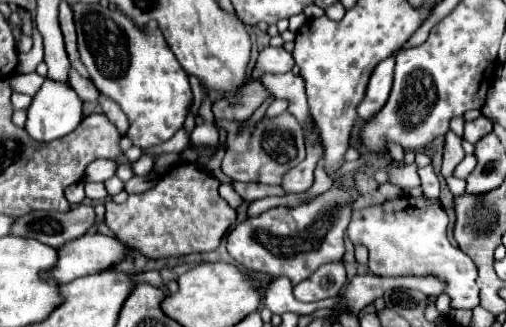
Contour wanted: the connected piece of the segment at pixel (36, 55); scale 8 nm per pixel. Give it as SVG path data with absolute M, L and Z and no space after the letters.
M37 28L32 29L33 47L28 53L18 54L17 72L26 74L35 72L37 66L43 61L43 39Z

